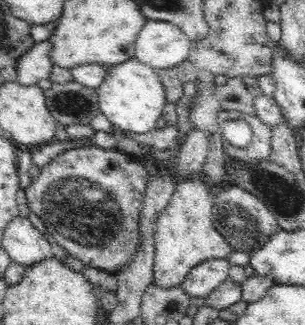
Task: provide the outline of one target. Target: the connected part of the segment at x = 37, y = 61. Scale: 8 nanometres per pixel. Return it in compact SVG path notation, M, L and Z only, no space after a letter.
M48 40L33 43L16 62L16 82L24 87L31 87L48 79L52 69L49 60L51 45Z

